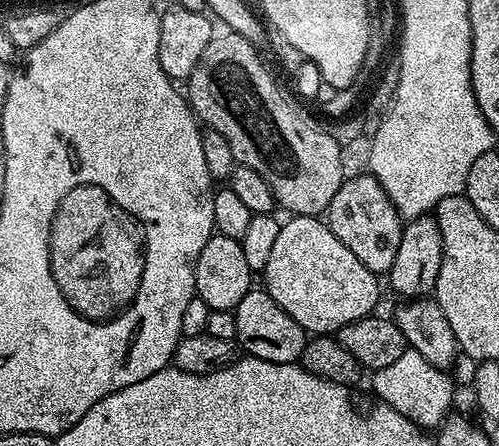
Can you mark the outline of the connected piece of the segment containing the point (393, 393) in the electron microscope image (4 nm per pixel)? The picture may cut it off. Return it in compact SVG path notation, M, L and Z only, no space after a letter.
M407 348L399 360L387 368L373 372L370 379L375 393L385 406L396 409L420 428L437 428L451 412L454 391L456 392L453 380L441 368L429 364L416 350Z

